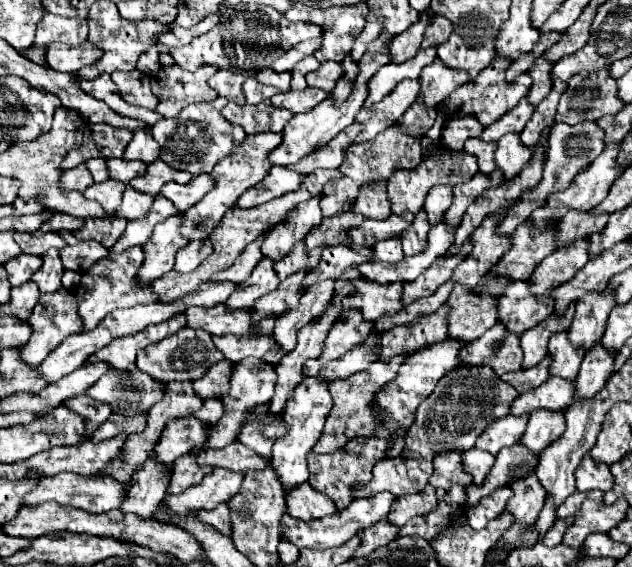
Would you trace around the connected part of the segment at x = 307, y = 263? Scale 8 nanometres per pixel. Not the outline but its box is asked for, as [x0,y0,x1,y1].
[275,240,323,278]

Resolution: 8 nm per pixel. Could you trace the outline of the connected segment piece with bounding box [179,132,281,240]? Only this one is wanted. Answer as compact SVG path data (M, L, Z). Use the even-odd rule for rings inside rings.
M273 132L247 136L243 140L243 144L239 144L229 156L225 156L219 164L215 164L215 168L211 172L211 176L217 180L215 188L211 192L207 192L207 196L203 196L203 200L199 200L199 204L195 204L187 212L183 212L183 228L179 228L179 230L183 232L183 236L187 236L187 240L205 240L211 234L211 230L221 222L223 214L235 206L235 200L239 200L239 196L247 188L259 184L267 176L267 172L271 168L267 154L275 146L279 146L279 142L281 142L281 134L273 134Z

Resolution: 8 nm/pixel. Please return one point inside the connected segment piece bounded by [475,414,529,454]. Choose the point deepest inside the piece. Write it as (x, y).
(508, 430)

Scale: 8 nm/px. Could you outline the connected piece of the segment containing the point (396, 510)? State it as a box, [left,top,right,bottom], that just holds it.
[389,484,437,526]

